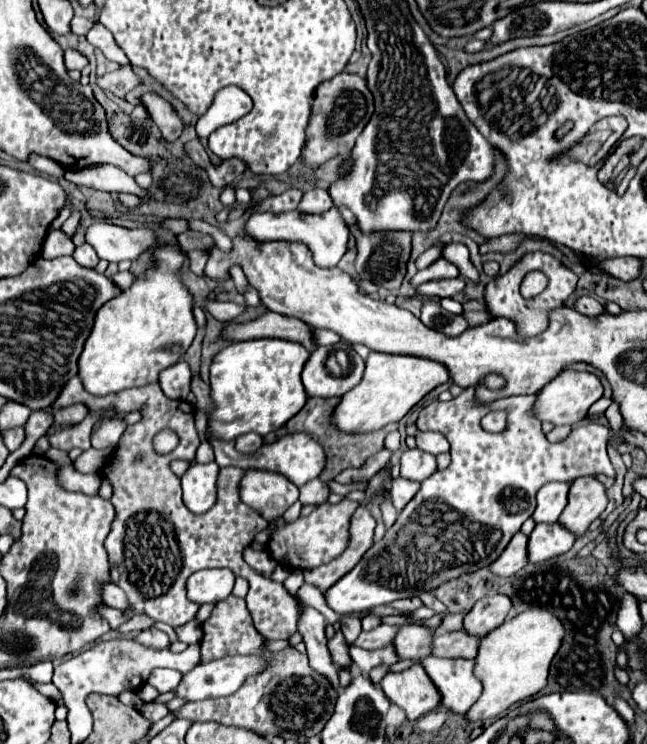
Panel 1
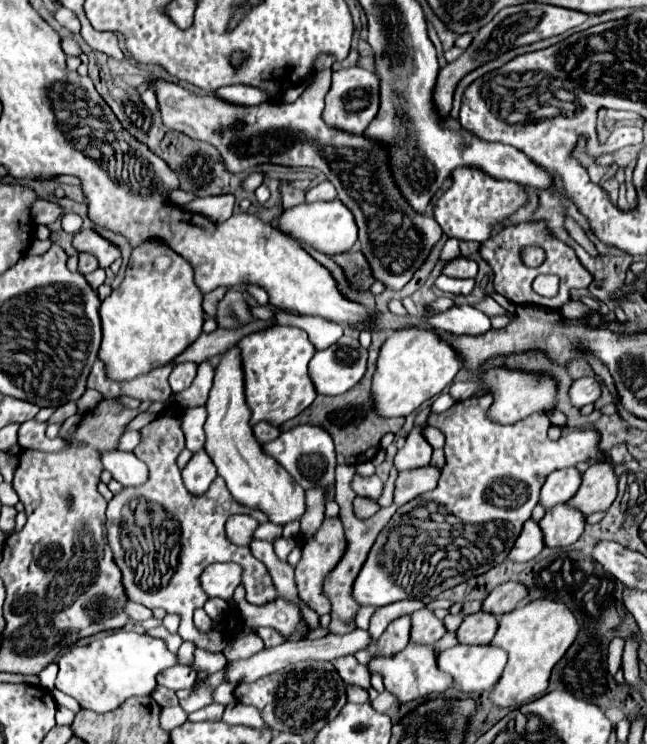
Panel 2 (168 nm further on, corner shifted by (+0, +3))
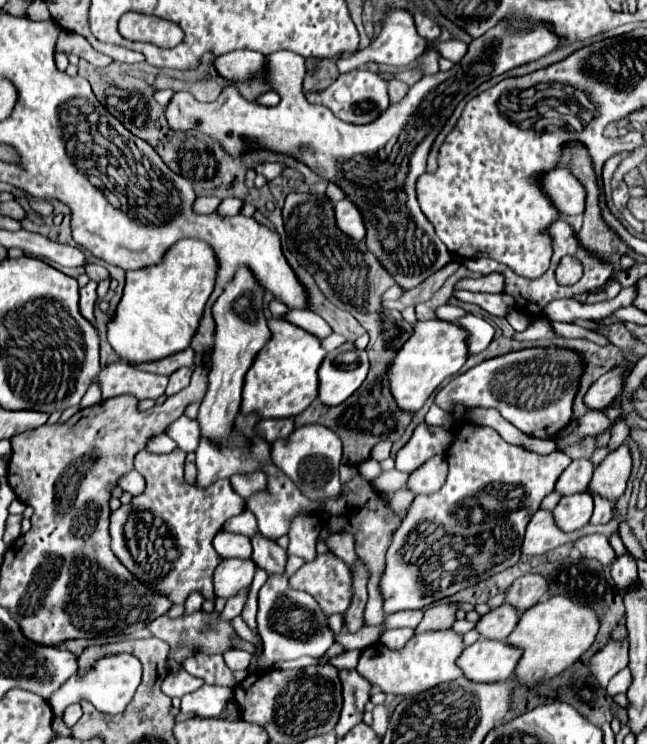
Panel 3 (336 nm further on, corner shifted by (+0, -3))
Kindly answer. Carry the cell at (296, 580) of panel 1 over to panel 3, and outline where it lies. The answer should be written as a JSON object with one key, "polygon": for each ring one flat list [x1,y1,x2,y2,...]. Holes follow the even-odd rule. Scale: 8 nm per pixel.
{"polygon":[[255,534,251,538,253,542,253,554,251,560,257,564,257,568,263,568,269,576,283,574,287,564,287,550,277,546,275,542,263,538,261,534]]}

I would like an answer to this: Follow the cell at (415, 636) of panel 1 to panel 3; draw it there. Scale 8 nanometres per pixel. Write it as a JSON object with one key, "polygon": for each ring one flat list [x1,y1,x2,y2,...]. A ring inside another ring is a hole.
{"polygon":[[435,604,425,610,425,616,421,624,415,628,415,632,429,632,429,630,447,630,453,624,453,614,455,608,447,604]]}

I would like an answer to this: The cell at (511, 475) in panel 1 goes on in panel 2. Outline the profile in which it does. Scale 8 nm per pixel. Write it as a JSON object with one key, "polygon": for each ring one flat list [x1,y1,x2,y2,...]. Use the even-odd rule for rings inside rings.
{"polygon":[[483,394,457,402,443,414,429,416,429,424,445,434,447,462,441,470,441,480,435,490,403,504,377,536,367,562,353,584,353,596,361,606,371,604,379,608,399,600,421,600,429,604,441,592,463,584,473,576,485,574,509,556,523,522,531,518,531,510,539,502,539,490,545,478,559,468,577,466,585,460,599,460,597,430,571,430,557,442,551,442,547,438,547,416,527,416,517,424,501,426,487,416,491,404,493,396],[489,498,499,498,499,506,493,506]]}

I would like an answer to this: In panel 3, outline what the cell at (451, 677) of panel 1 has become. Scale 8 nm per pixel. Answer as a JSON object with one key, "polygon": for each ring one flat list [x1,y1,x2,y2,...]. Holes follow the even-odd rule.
{"polygon":[[479,638,461,652,457,666,471,682,505,682,505,678,511,678,519,658,521,650,517,648,505,642]]}

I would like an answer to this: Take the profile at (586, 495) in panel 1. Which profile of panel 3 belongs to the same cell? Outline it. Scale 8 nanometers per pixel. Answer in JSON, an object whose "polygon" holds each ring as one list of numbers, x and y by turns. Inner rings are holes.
{"polygon":[[621,444,595,468,593,480,589,482,589,490,613,504,625,492,629,472,631,472,631,452,625,444]]}

